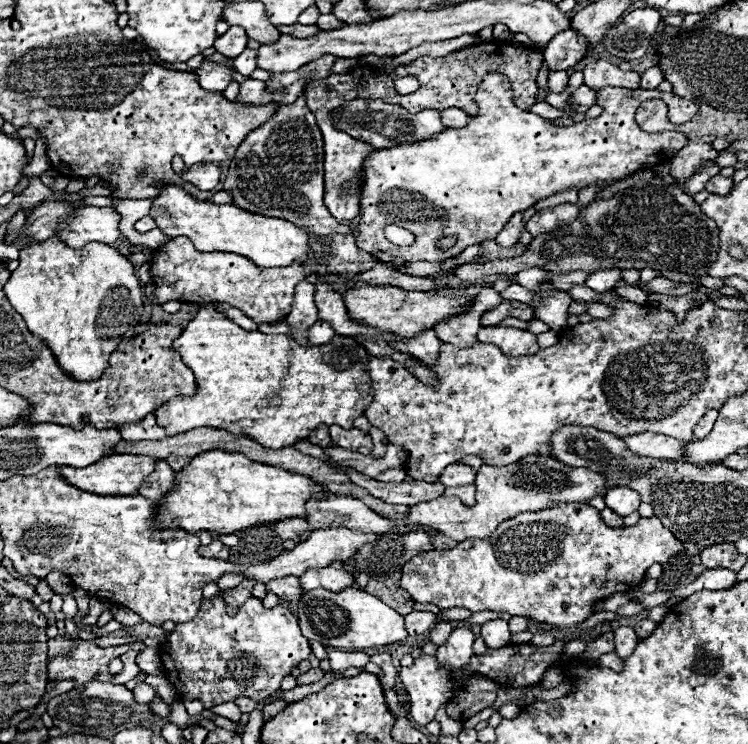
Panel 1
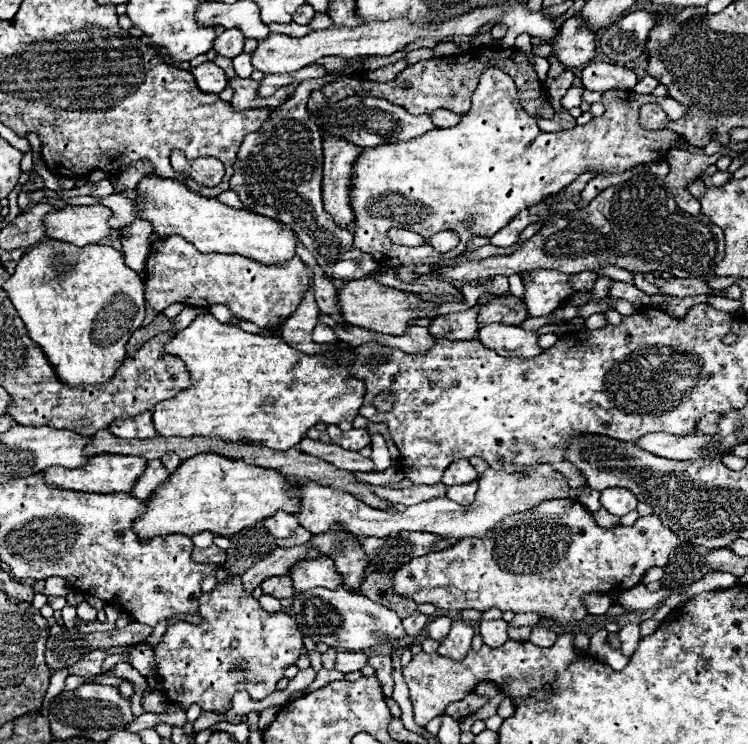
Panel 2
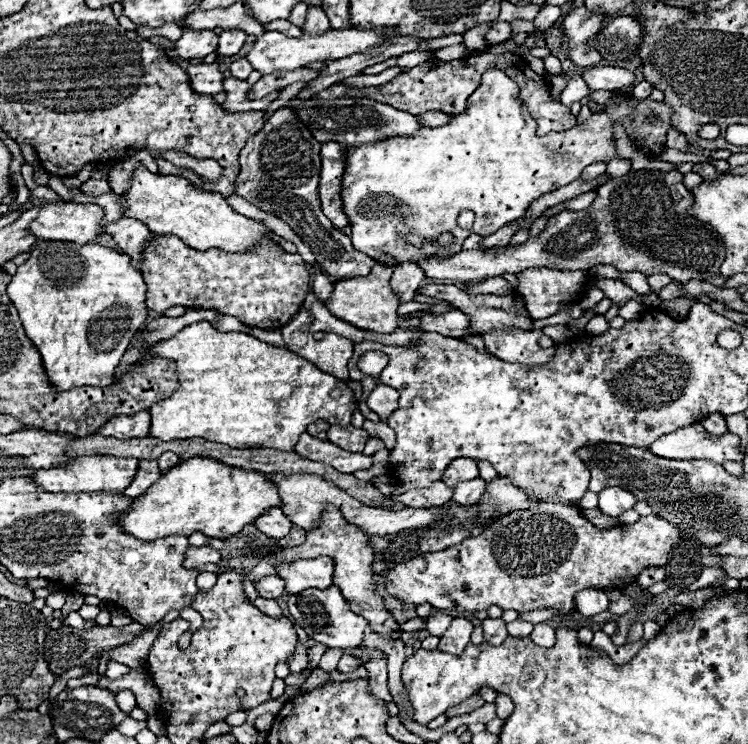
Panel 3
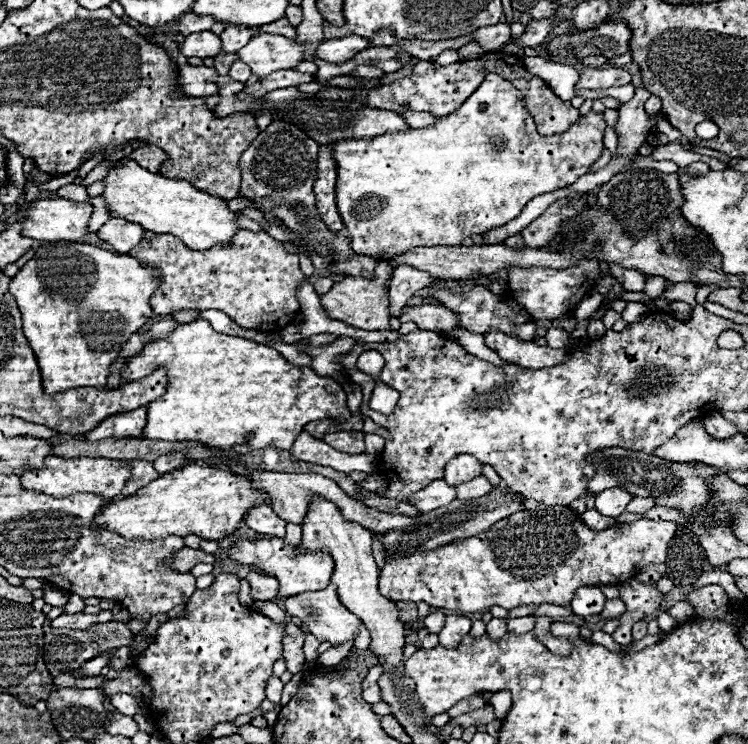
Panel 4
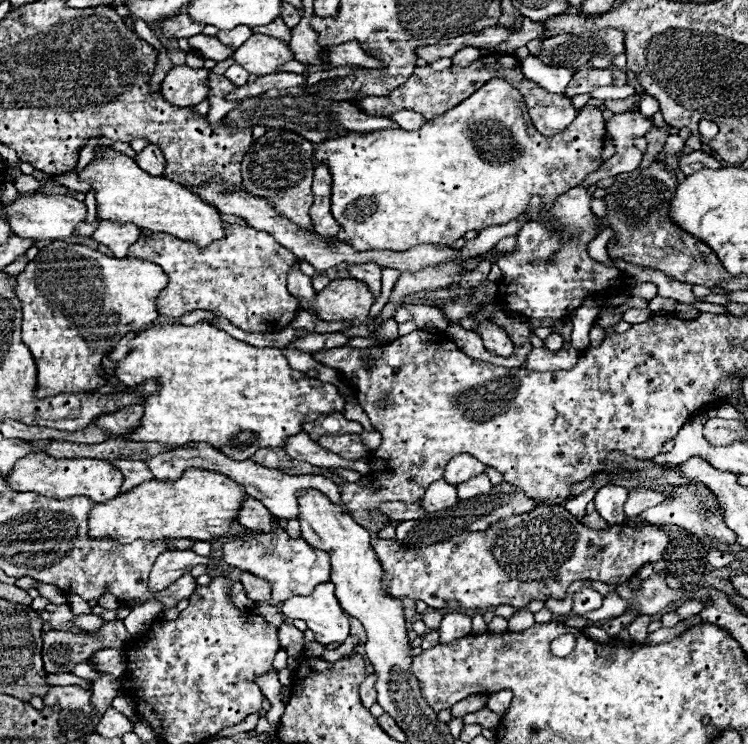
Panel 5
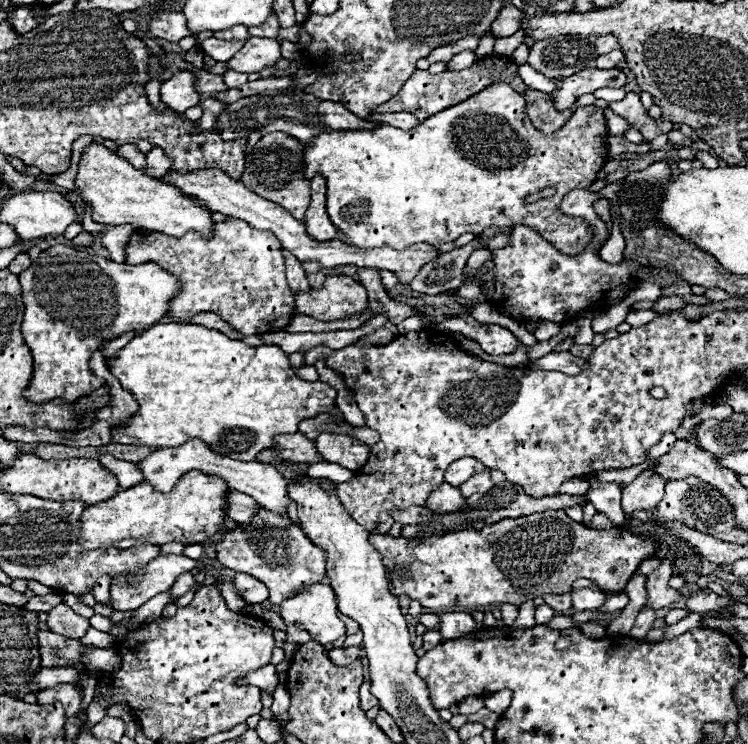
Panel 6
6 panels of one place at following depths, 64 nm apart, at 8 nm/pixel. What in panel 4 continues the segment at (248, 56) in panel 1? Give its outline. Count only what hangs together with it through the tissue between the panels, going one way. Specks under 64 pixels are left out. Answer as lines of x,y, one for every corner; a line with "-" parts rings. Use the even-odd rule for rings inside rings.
236,60
236,62
230,66
230,74
228,74
228,76
230,76
232,80
246,82
250,74
252,74
252,72
248,70
248,66
244,66
244,62
242,62
242,60

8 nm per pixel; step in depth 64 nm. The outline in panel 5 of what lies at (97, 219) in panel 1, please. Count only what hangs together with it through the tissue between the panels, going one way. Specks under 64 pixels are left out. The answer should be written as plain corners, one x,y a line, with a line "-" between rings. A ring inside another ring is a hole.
22,194
18,200
14,200
10,206
6,206
6,216
12,232
16,232
22,238
32,240
66,240
72,238
76,232
76,226
86,220
86,204
78,202
76,198
56,194

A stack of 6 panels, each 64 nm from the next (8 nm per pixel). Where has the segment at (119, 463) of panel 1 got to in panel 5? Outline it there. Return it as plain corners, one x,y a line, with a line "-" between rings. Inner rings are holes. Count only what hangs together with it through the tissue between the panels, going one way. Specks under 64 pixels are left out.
30,454
28,458
22,458
20,462
16,462
16,470
8,474
8,482
12,482
14,490
32,490
48,498
90,496
94,502
106,502
120,494
124,476
108,460
92,460
92,458
56,460
46,454

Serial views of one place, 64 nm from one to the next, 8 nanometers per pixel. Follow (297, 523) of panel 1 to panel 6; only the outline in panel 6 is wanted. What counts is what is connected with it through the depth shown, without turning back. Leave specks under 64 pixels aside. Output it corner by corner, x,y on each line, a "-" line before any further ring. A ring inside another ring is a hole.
234,492
228,496
228,518
232,518
238,524
250,524
258,510
260,504
254,498
248,498
246,494

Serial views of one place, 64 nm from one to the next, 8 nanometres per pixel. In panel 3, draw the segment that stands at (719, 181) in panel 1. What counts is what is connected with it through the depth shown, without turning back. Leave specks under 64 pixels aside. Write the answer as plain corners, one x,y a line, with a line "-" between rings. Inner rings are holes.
696,163
693,164
692,172
700,175
703,179
716,180
723,173
718,172
712,164

